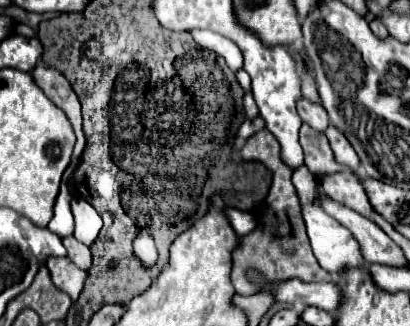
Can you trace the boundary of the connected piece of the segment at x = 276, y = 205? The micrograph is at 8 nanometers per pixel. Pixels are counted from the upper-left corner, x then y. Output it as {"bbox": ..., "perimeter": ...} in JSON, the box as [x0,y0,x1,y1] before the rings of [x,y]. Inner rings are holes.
{"bbox":[231,128,331,296],"perimeter":[[[264,128],[249,139],[257,140],[245,142],[240,150],[242,159],[244,160],[244,155],[256,155],[257,160],[263,161],[263,164],[273,172],[273,186],[265,198],[265,204],[263,204],[265,210],[261,210],[261,220],[259,220],[261,224],[249,236],[241,238],[241,248],[239,248],[239,252],[233,254],[231,280],[233,280],[235,290],[241,296],[251,296],[251,294],[257,294],[261,290],[257,284],[253,284],[245,278],[247,270],[257,270],[259,274],[263,274],[263,278],[267,282],[291,280],[291,278],[299,278],[303,282],[331,280],[331,274],[327,274],[319,266],[319,262],[317,262],[317,258],[309,246],[309,238],[307,238],[305,226],[303,226],[299,198],[297,198],[295,188],[291,184],[291,170],[279,158],[277,138]]]}

